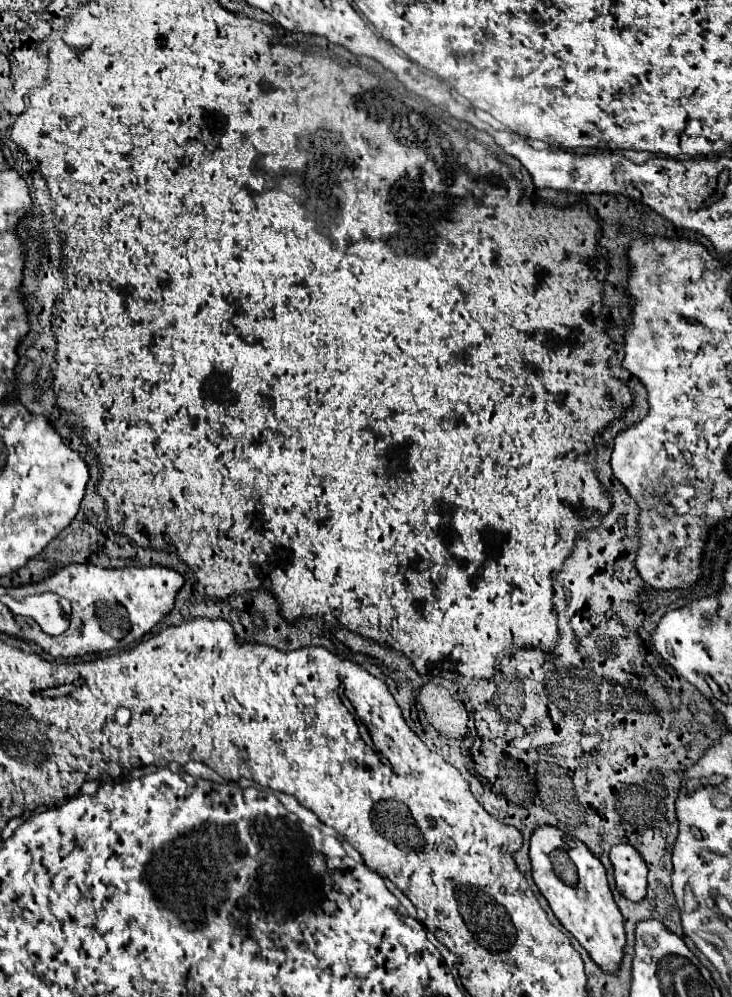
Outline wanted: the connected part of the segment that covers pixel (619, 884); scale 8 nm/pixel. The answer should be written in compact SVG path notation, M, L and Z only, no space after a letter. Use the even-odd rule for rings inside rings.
M618 844L610 850L610 860L614 866L614 878L618 892L630 900L640 902L646 896L646 862L640 852L630 844Z

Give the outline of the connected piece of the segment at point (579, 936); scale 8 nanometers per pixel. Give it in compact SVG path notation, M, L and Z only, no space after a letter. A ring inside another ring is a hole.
M540 826L532 834L530 840L530 860L532 860L532 878L536 886L540 888L542 896L548 900L554 916L558 922L580 942L580 946L590 954L594 964L602 972L616 974L618 964L622 962L624 956L624 946L626 946L626 934L624 934L624 922L622 914L612 898L612 892L608 888L606 880L606 870L602 862L580 842L574 838L568 838L562 830L554 826ZM554 850L564 850L570 860L578 868L578 884L576 886L566 886L554 872L550 854Z

